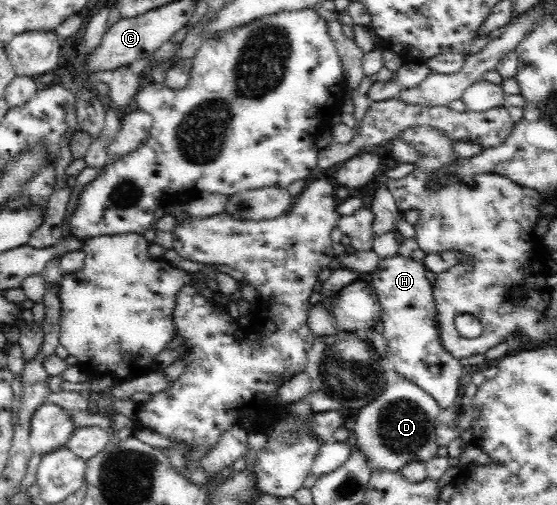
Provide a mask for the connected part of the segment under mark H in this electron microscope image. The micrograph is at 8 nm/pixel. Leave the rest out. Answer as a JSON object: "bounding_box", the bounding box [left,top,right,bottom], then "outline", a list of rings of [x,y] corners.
{"bounding_box":[368,254,464,410],"outline":[[[395,254],[395,256],[379,260],[377,268],[368,275],[368,282],[373,291],[377,293],[382,306],[380,320],[384,326],[382,337],[386,342],[387,358],[393,363],[399,374],[402,374],[407,380],[413,381],[431,395],[441,410],[449,408],[459,398],[459,378],[461,378],[464,365],[451,353],[447,353],[441,345],[437,309],[435,309],[435,301],[433,301],[432,285],[426,278],[426,268],[421,261],[413,260],[410,256]]]}

